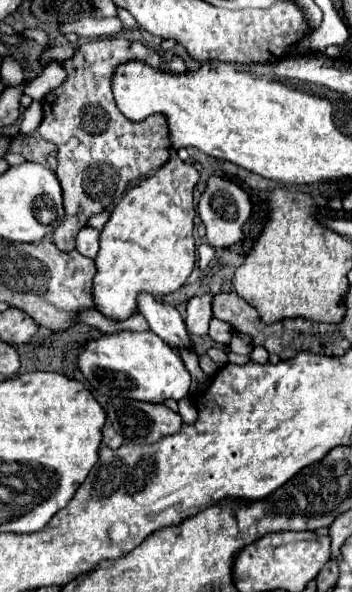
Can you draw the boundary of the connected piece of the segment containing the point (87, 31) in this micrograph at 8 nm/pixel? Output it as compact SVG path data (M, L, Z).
M84 17L80 21L74 23L62 23L58 27L58 31L62 35L68 33L76 33L80 38L100 39L102 37L110 37L114 33L118 33L122 29L120 19L98 19L98 17Z

